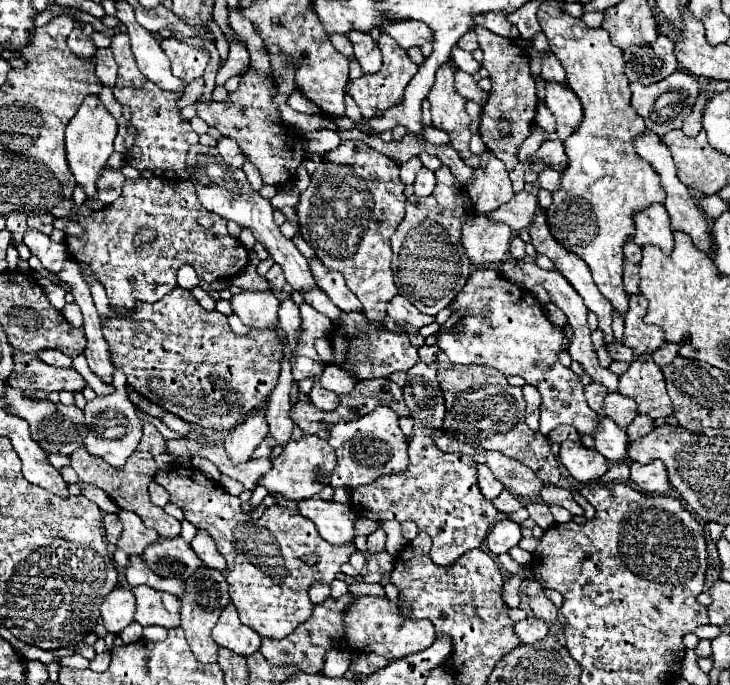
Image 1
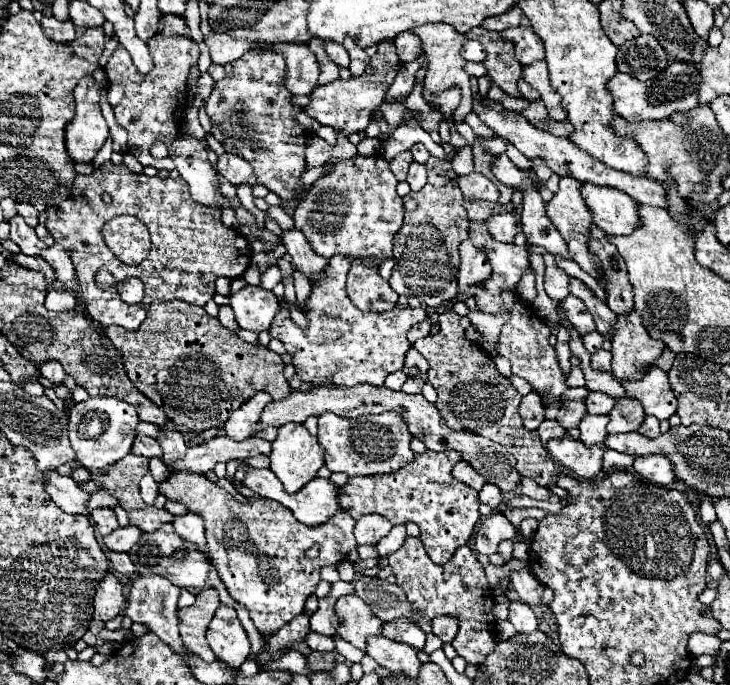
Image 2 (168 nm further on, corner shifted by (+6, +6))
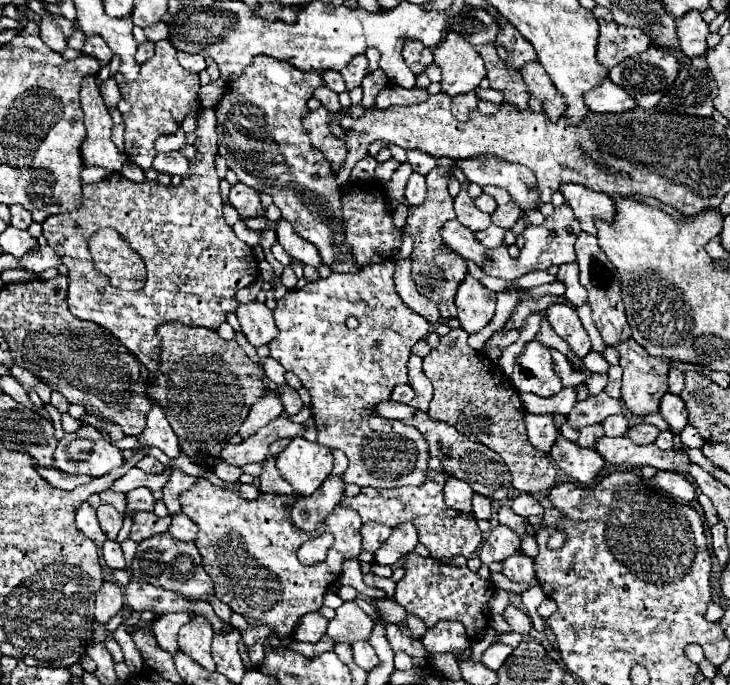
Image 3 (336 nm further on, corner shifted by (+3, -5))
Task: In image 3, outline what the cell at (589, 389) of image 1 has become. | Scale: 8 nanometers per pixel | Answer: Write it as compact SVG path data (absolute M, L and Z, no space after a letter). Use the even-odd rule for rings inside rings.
M615 414L615 416L609 416L609 420L603 420L603 430L605 430L605 436L621 436L629 424L625 420L625 416L621 414Z

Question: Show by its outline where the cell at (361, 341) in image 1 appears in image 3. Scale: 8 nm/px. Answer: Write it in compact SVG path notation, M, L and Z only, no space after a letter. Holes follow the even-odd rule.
M387 260L387 264L363 266L359 272L333 272L329 278L309 282L301 290L291 290L283 300L277 300L277 308L273 312L279 326L279 336L269 342L271 356L285 370L291 370L295 376L299 376L303 388L309 390L311 410L319 412L321 424L317 432L317 442L331 450L345 452L345 456L349 458L349 468L345 470L341 480L345 484L355 484L361 488L397 488L405 484L421 486L429 468L429 448L417 428L411 426L411 430L407 430L407 424L393 420L391 424L395 430L385 428L385 418L377 418L371 414L371 408L377 402L389 400L391 391L397 384L407 384L407 360L411 356L411 346L429 334L429 322L411 308L407 308L395 292L393 272L395 264L391 264L391 260ZM349 316L355 316L359 320L359 326L355 330L349 330L345 326L345 320Z

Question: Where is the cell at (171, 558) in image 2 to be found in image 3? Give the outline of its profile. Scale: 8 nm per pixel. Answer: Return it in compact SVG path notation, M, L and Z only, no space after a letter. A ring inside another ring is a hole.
M169 532L157 534L157 536L141 542L137 548L137 556L133 558L133 562L129 566L129 572L131 572L131 576L145 580L147 584L171 590L189 600L209 600L209 596L215 596L213 580L203 570L201 556L199 556L195 544L177 540Z

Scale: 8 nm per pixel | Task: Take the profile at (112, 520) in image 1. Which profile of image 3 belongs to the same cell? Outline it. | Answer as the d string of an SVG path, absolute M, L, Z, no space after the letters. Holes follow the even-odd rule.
M101 504L97 508L97 520L101 524L101 530L107 534L109 540L115 540L117 538L117 532L123 524L123 514L119 514L113 506L109 504Z

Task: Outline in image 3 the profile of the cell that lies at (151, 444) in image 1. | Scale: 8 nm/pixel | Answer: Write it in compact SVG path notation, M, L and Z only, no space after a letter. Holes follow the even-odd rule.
M143 456L139 462L137 462L137 468L141 468L143 472L151 474L151 472L161 472L161 468L165 468L159 460L151 458L151 456Z

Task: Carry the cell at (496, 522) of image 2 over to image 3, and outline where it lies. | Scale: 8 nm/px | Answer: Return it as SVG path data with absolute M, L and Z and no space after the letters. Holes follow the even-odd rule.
M495 526L481 548L481 562L501 562L519 550L519 536L507 526Z

